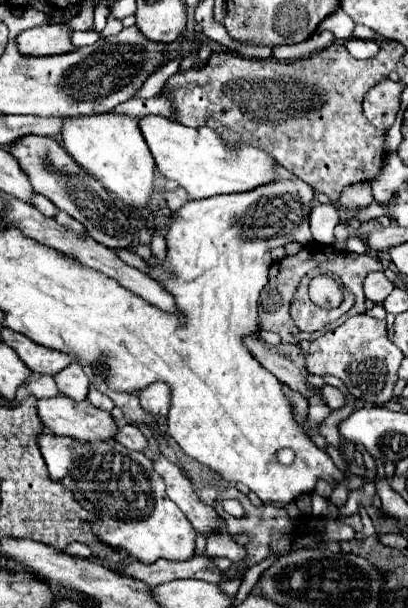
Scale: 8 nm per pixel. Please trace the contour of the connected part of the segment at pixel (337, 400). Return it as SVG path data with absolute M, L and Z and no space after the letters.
M322 385L320 387L322 391L322 397L324 401L330 405L330 409L340 409L344 405L344 395L338 387L332 387L332 385Z

